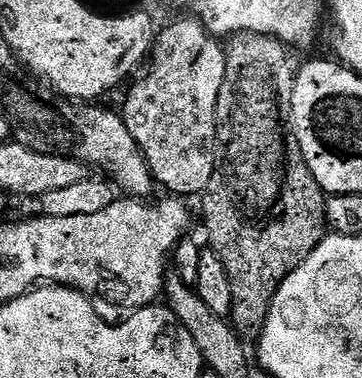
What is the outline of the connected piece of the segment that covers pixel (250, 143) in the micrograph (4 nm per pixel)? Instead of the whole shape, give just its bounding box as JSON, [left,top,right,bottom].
[200,33,327,339]

